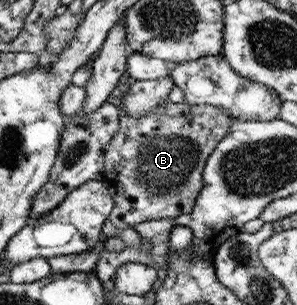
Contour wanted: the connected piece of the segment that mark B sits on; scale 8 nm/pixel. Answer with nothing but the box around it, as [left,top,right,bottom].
[104,97,236,231]

